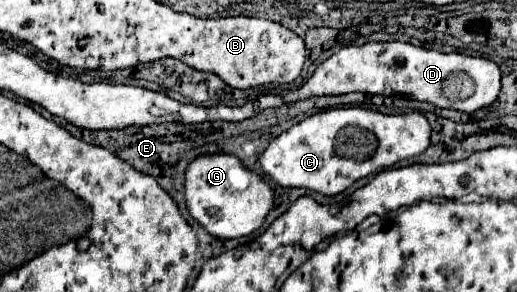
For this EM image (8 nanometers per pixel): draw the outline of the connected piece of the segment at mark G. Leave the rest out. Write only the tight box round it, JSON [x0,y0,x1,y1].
[184,154,274,240]

